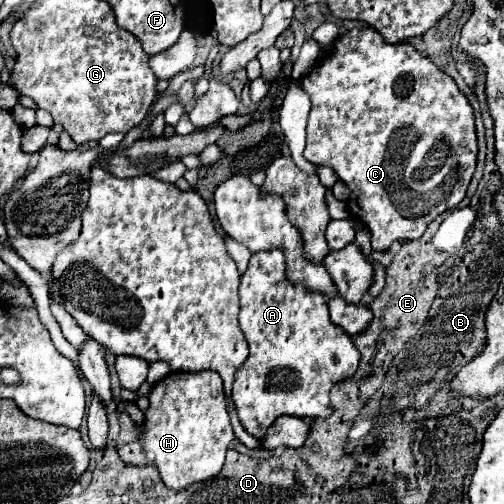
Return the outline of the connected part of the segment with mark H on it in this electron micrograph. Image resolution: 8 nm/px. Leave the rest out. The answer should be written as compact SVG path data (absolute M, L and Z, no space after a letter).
M212 370L170 372L152 386L148 400L150 406L144 410L144 422L134 424L134 434L162 482L178 490L216 476L234 438L220 376Z

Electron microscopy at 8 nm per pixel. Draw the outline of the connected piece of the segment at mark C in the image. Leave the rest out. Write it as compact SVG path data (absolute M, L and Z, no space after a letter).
M374 28L348 30L336 40L334 54L312 68L300 86L312 100L304 158L332 168L348 184L348 214L370 230L374 250L386 250L394 240L420 238L436 216L462 202L478 154L472 106L456 82L412 44L384 42Z

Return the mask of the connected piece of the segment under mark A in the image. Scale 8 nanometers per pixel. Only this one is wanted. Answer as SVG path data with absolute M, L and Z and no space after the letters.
M254 252L250 256L248 268L240 278L239 324L250 344L250 354L236 370L232 400L246 432L250 432L254 438L260 438L264 436L264 430L282 414L316 418L332 412L328 392L336 382L354 376L360 352L352 344L352 338L342 332L342 328L330 324L322 294L308 292L302 284L284 284L284 258L280 252Z

